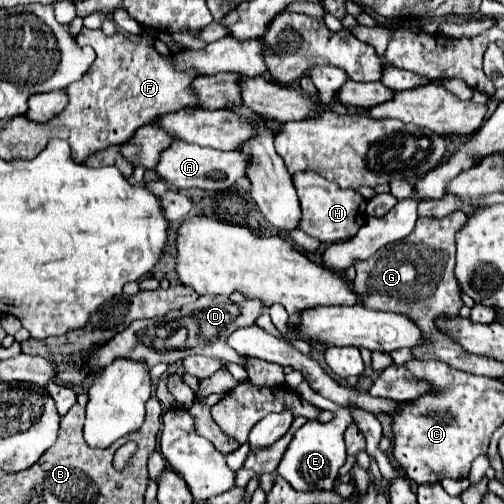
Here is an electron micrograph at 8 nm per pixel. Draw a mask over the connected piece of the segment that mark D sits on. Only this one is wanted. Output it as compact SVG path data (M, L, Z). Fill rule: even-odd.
M233 294L233 296L199 296L193 304L187 304L179 310L173 310L165 316L157 318L147 318L147 320L137 320L125 332L117 334L109 344L97 348L93 352L93 364L99 364L99 370L109 364L109 360L115 360L117 356L135 356L137 360L145 360L149 366L155 366L159 362L165 364L175 364L181 362L183 358L191 354L203 354L211 358L221 358L227 362L237 362L244 367L244 357L240 356L227 344L227 338L243 328L243 326L253 326L255 320L265 312L261 300L247 300L243 294ZM179 330L187 332L187 338L183 346L177 346L173 342L173 334Z

